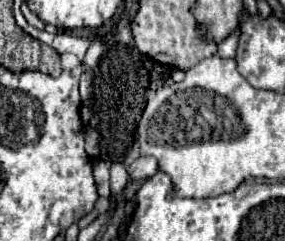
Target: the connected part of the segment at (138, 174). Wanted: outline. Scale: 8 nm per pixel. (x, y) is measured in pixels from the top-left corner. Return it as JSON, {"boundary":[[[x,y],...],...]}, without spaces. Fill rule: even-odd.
{"boundary":[[[138,157],[130,167],[128,167],[128,175],[132,181],[140,181],[140,179],[148,179],[158,171],[158,161],[154,157]]]}

